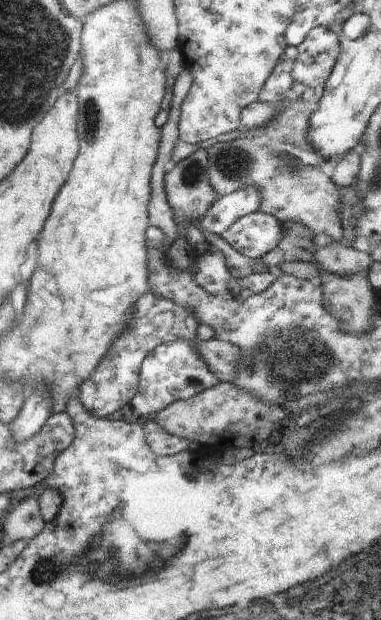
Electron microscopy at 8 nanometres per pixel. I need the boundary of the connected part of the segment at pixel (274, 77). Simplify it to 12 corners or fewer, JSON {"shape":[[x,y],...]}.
{"shape":[[286,46],[260,88],[258,101],[275,105],[290,96],[298,50]]}

